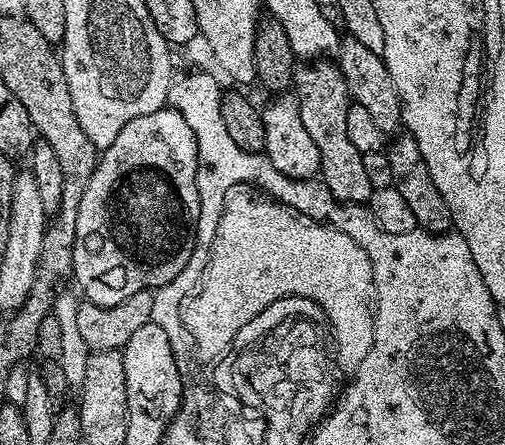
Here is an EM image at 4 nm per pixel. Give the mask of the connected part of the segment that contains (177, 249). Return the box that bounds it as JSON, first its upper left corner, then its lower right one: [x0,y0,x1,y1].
[72,106,200,308]

